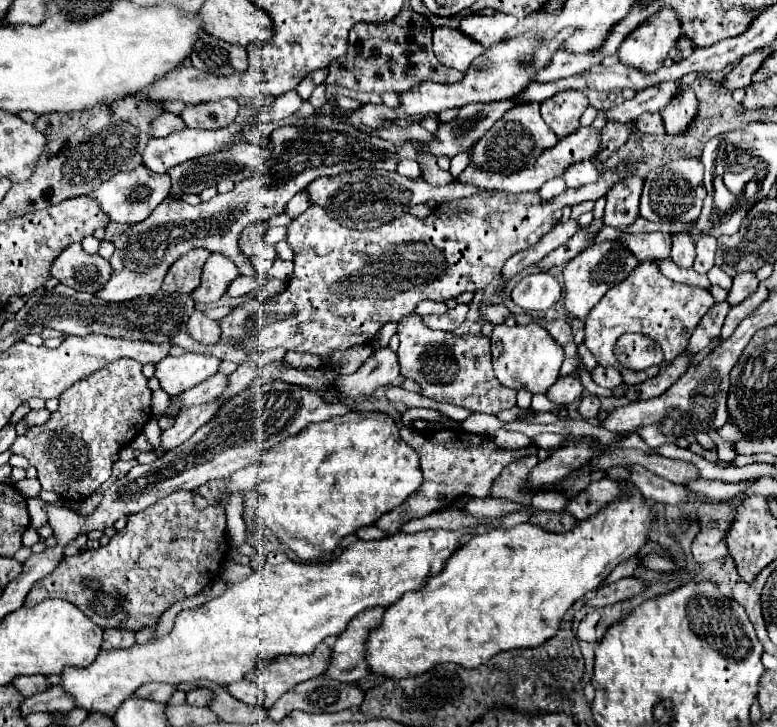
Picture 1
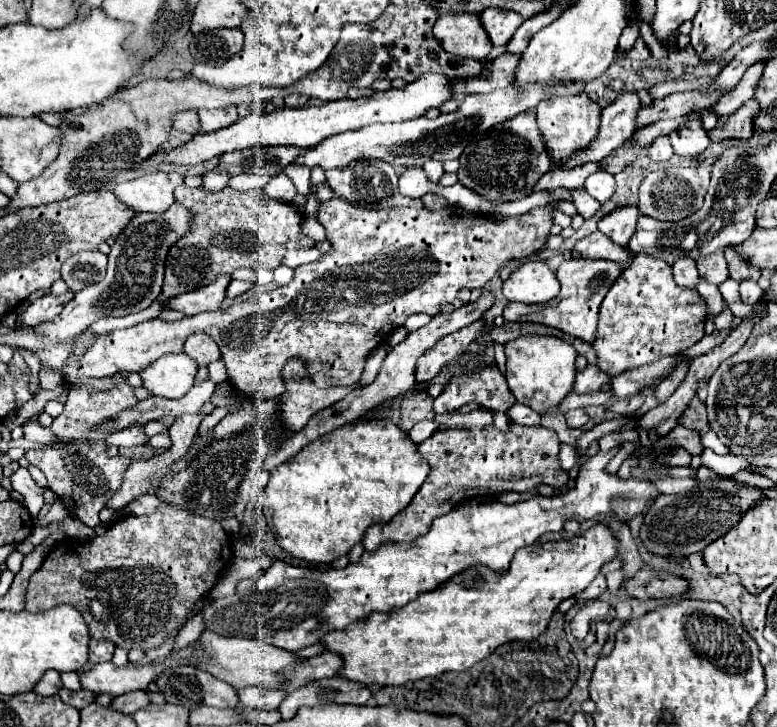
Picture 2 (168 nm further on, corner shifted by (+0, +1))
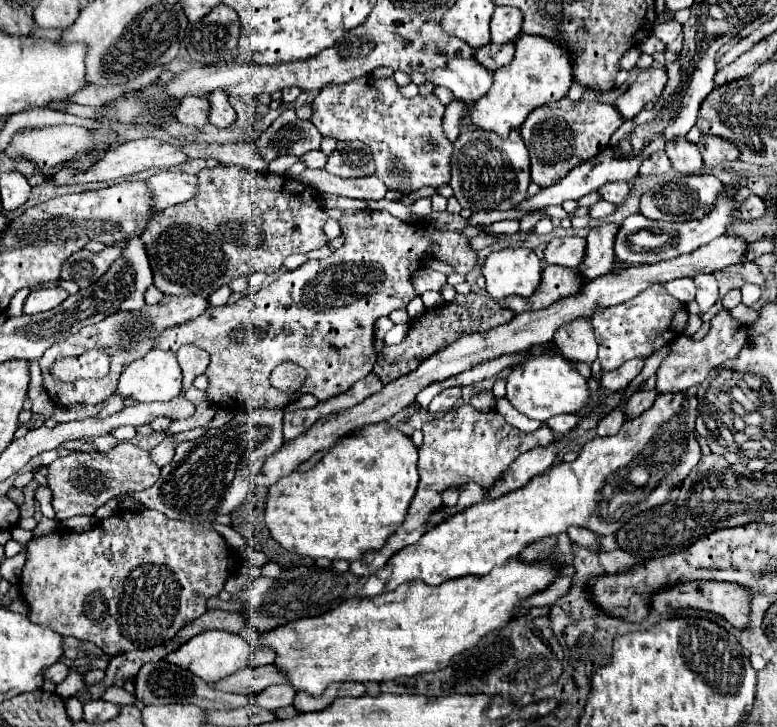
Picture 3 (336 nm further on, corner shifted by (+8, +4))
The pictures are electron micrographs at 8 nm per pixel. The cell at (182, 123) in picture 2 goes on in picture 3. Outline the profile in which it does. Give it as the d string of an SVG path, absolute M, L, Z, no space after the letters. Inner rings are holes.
M188 96L180 102L180 108L176 110L176 120L184 126L190 128L200 128L208 124L208 100L206 98L196 98Z

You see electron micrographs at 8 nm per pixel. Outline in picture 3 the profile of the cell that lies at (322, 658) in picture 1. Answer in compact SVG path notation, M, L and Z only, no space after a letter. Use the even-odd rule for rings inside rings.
M206 630L194 638L190 638L176 652L168 654L166 660L170 664L182 666L182 668L190 670L192 674L200 676L202 680L214 684L214 682L234 674L236 670L246 668L250 664L250 656L252 656L252 646L240 634L232 634L232 632L224 632L224 630Z

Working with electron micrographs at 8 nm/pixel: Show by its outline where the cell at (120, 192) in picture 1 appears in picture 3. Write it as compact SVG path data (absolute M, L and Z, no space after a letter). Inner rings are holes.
M164 170L146 180L152 194L152 210L160 212L168 206L190 200L196 194L196 176Z

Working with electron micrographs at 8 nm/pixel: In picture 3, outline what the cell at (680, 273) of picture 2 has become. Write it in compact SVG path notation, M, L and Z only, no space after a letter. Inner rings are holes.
M676 278L672 282L666 282L666 290L678 298L684 304L690 304L696 296L696 286L694 286L694 278Z

